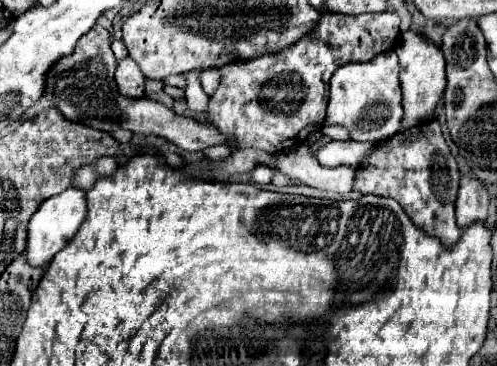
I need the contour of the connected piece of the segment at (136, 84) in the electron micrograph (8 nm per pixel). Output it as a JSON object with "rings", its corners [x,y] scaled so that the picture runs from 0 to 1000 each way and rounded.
{"rings":[[[247,158],[243,169],[235,169],[231,224],[235,224],[235,240],[247,262],[256,262],[256,268],[284,268],[288,262],[292,208],[284,202],[280,180],[264,158]]]}

